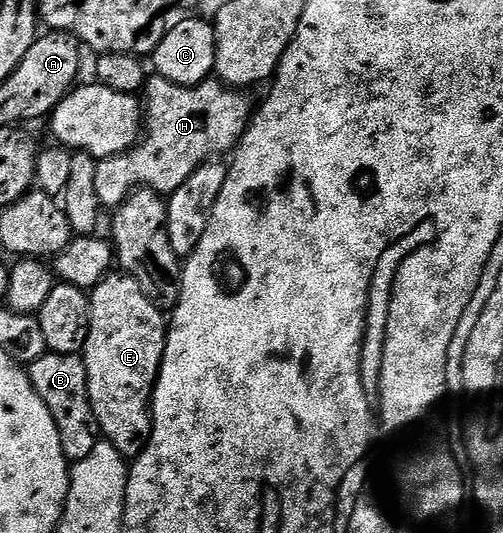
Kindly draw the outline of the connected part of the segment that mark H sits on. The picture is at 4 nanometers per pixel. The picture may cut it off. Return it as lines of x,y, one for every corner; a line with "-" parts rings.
158,75
148,76
145,82
145,94
147,93
148,101
145,101
145,116
141,121
141,139
136,141
131,148
126,149
123,153
118,153
115,157
104,157
97,164
97,195
99,196
100,206
118,207
123,204
123,201
136,189
142,187
144,189
152,189
153,192
160,195
170,195
173,191
177,191
177,187
181,187
181,183
185,183
185,179
189,179
189,175
197,169
197,167
204,164
206,161
218,158
219,153
230,154
232,150
238,146
239,142
243,139
243,132
247,130
248,125
251,124
251,118
253,116
253,104
246,97
246,92
240,91
235,87
228,87
218,79
208,79
202,81
199,85
178,85
173,83
169,79
160,77

